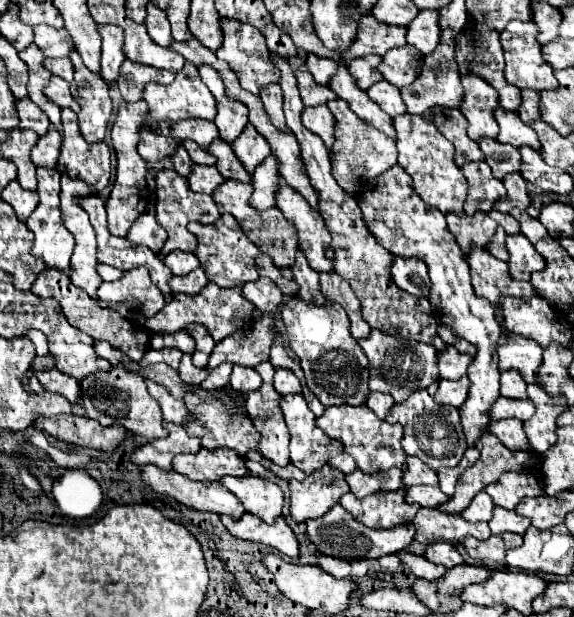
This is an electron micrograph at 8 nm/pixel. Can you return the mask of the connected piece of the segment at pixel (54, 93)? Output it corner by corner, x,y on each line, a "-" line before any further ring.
52,78
50,80
50,86
44,90
44,94
52,100
52,102
56,102
56,104
60,104
60,108
72,108
74,112
80,112
80,104
72,98
72,94
70,94
70,84
68,82
64,82
64,78

